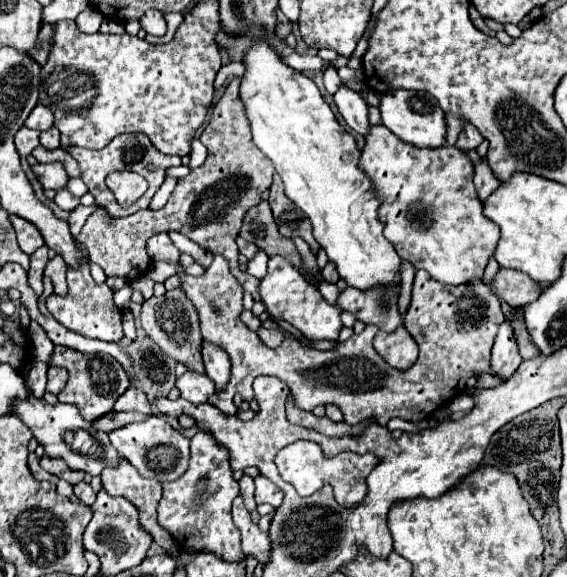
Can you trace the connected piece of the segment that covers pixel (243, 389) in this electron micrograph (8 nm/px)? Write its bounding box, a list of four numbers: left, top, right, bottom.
[179,255,503,425]

